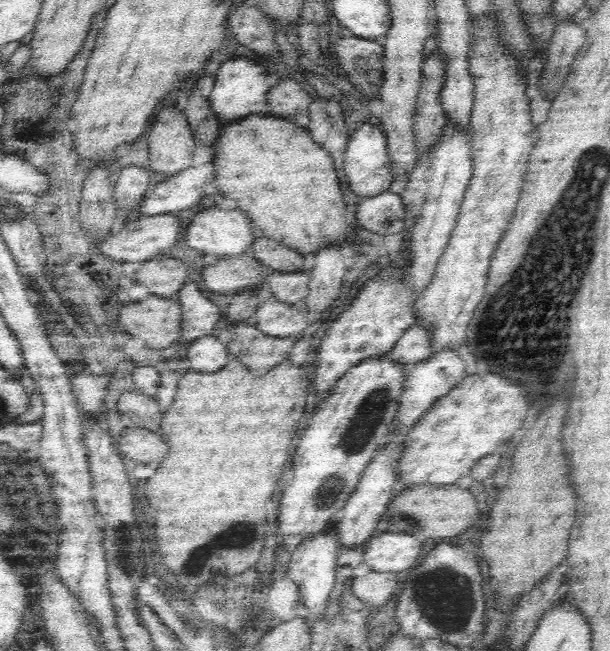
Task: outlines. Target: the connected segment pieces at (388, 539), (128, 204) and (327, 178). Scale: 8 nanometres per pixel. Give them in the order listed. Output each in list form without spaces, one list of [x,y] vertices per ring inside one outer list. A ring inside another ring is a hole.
[[[385,532],[373,535],[364,544],[364,563],[374,572],[404,572],[416,566],[423,538],[408,533]]]
[[[129,165],[119,171],[113,194],[116,209],[126,216],[126,222],[138,221],[144,217],[139,209],[154,179],[148,169],[136,165]]]
[[[265,112],[265,114],[260,115],[260,113],[252,114],[250,116],[246,116],[242,118],[242,120],[236,120],[236,122],[230,122],[230,124],[226,124],[226,126],[221,126],[220,132],[218,132],[218,138],[216,138],[218,142],[214,142],[214,145],[212,146],[212,149],[214,149],[214,155],[212,156],[212,163],[214,163],[214,192],[219,197],[225,197],[227,199],[232,199],[236,201],[238,204],[237,209],[239,209],[249,220],[251,223],[251,228],[253,229],[253,232],[255,233],[255,236],[257,237],[254,240],[254,243],[252,243],[252,246],[248,248],[249,254],[252,255],[252,257],[264,268],[270,269],[270,272],[280,272],[280,273],[290,273],[290,272],[297,272],[297,271],[304,271],[306,273],[310,274],[310,270],[307,269],[306,264],[304,264],[304,257],[302,257],[301,254],[316,254],[316,252],[320,252],[320,250],[324,250],[324,248],[328,248],[328,246],[336,246],[336,244],[342,244],[342,242],[345,239],[350,239],[350,247],[352,248],[351,244],[357,244],[357,246],[360,246],[362,244],[362,240],[358,238],[358,234],[356,234],[356,222],[354,221],[354,217],[351,213],[351,208],[347,205],[347,203],[344,201],[342,191],[340,191],[340,183],[338,177],[336,177],[336,169],[335,165],[333,164],[332,157],[330,156],[330,153],[322,146],[317,145],[315,143],[315,140],[311,137],[311,134],[307,131],[307,129],[302,128],[300,125],[292,124],[292,121],[284,120],[283,118],[280,118],[278,116],[272,116],[269,113]]]

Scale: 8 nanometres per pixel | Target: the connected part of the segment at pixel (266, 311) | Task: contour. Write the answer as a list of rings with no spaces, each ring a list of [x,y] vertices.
[[[273,296],[260,304],[253,322],[265,336],[291,340],[298,338],[300,332],[308,328],[308,313],[305,301],[300,304],[284,304]]]

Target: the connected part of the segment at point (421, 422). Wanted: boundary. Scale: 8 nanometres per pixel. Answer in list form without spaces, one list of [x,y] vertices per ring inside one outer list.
[[[492,372],[465,376],[424,412],[407,432],[397,468],[395,492],[424,484],[450,485],[507,441],[523,423],[530,404],[522,384]]]

